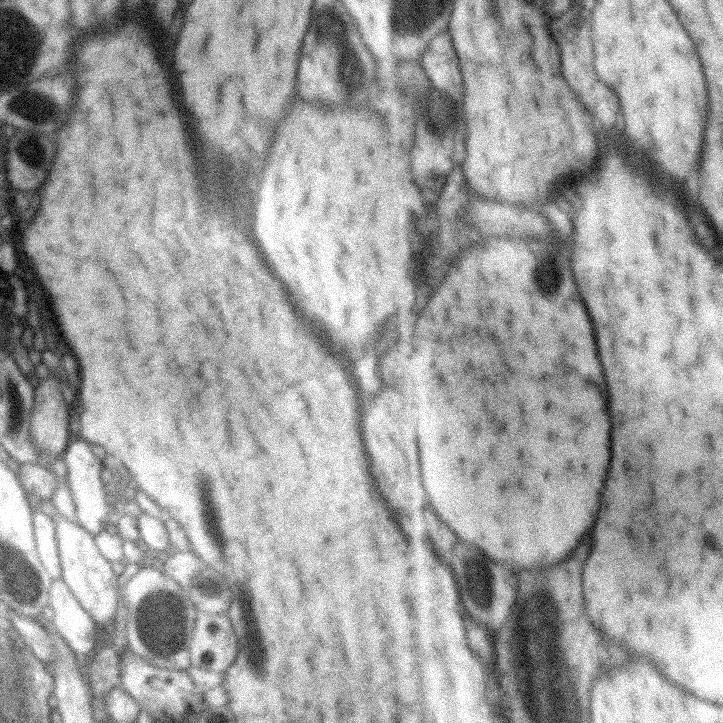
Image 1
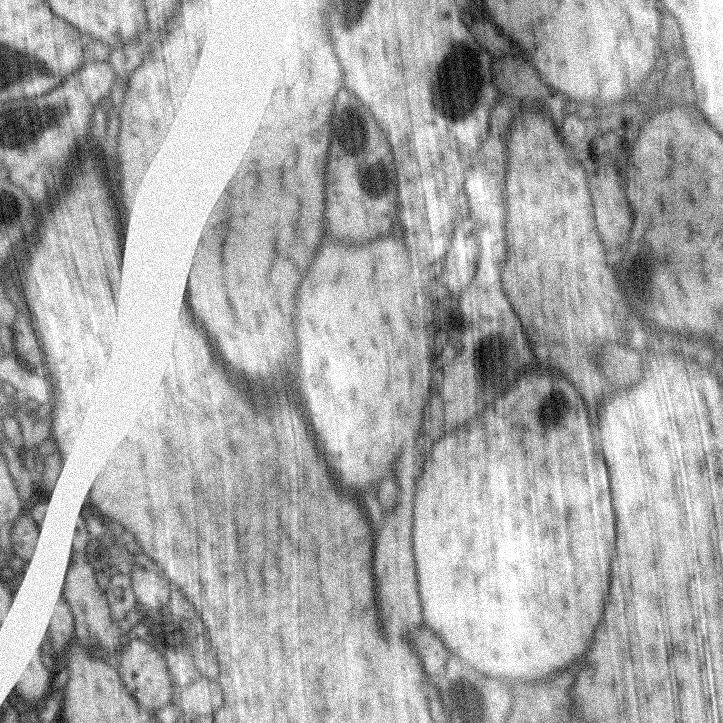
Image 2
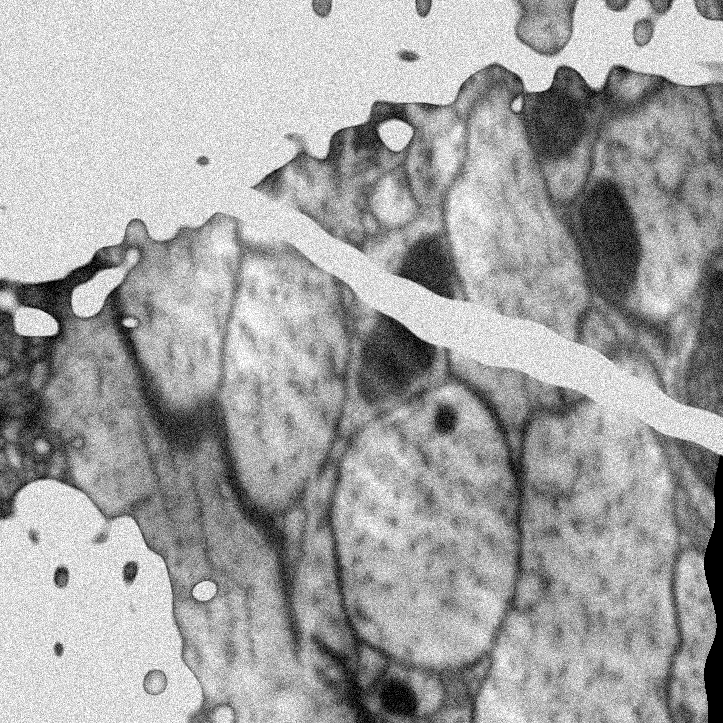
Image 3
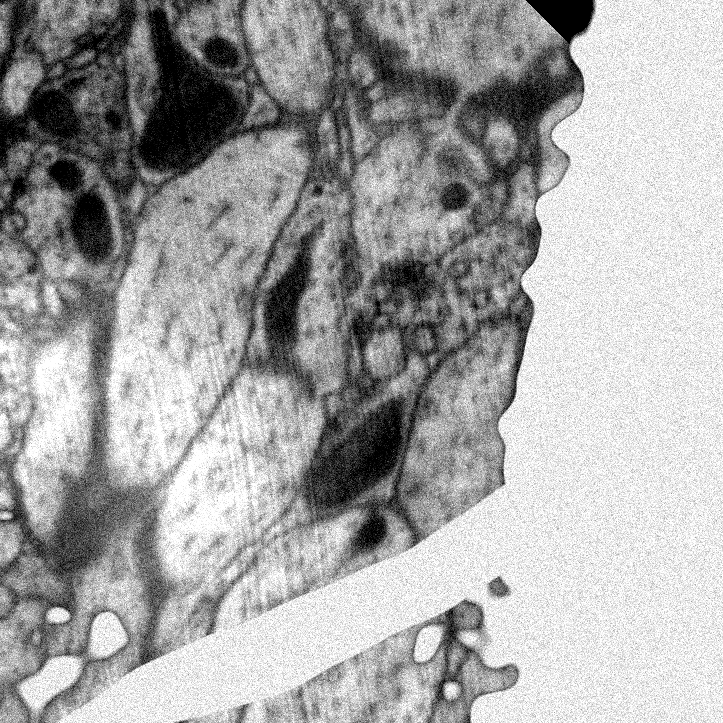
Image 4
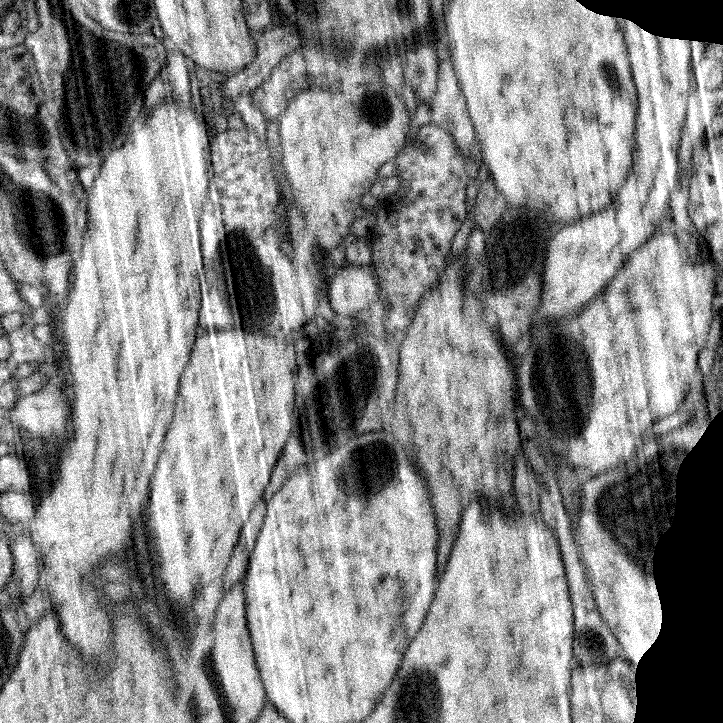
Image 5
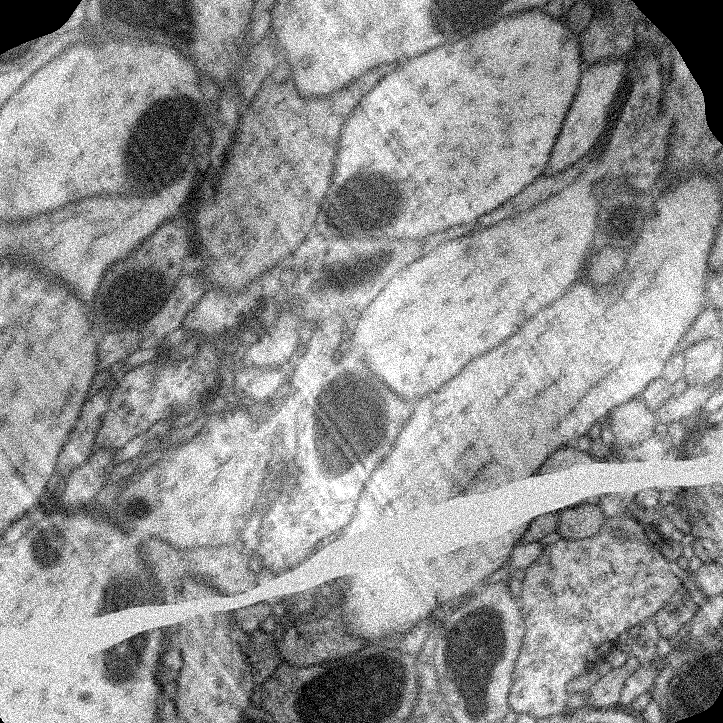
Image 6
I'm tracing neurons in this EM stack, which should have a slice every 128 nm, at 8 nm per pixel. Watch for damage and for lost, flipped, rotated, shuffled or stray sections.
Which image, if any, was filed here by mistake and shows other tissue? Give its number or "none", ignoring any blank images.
none

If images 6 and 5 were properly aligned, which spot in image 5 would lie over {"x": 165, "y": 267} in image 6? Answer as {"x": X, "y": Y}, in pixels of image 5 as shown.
{"x": 492, "y": 319}

